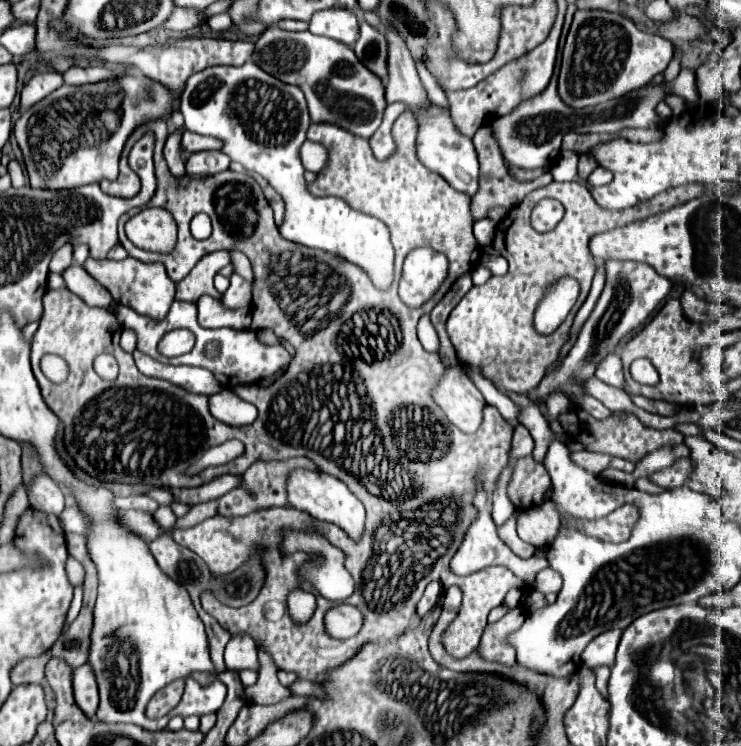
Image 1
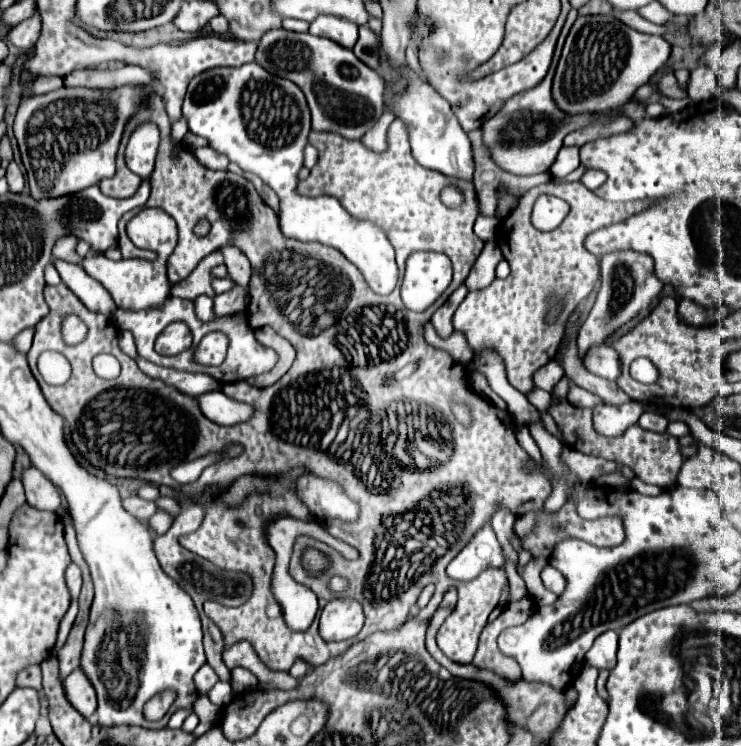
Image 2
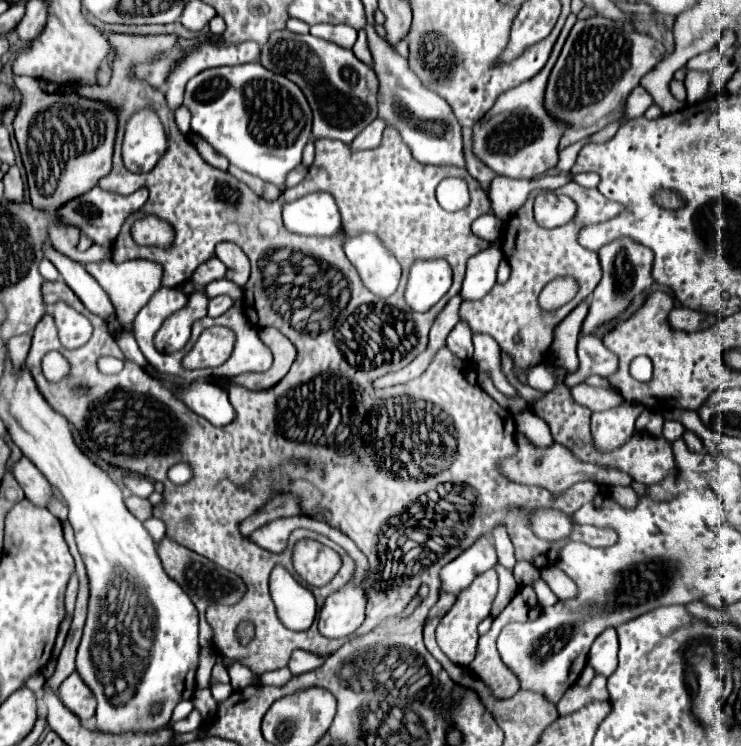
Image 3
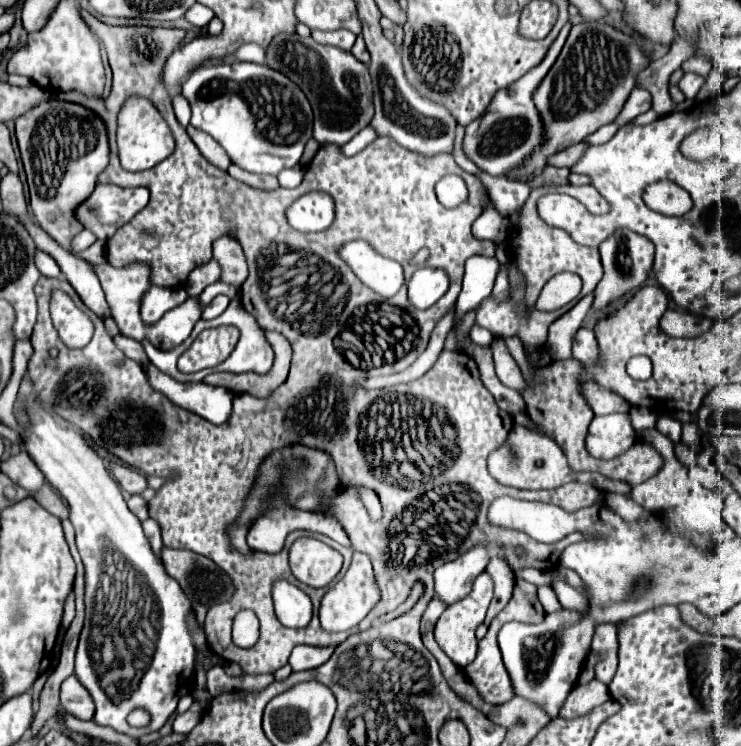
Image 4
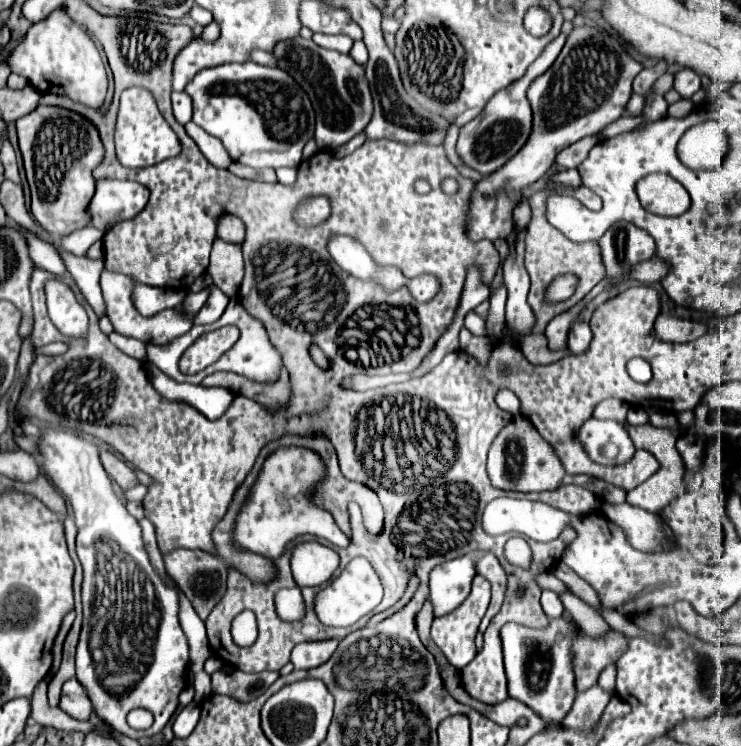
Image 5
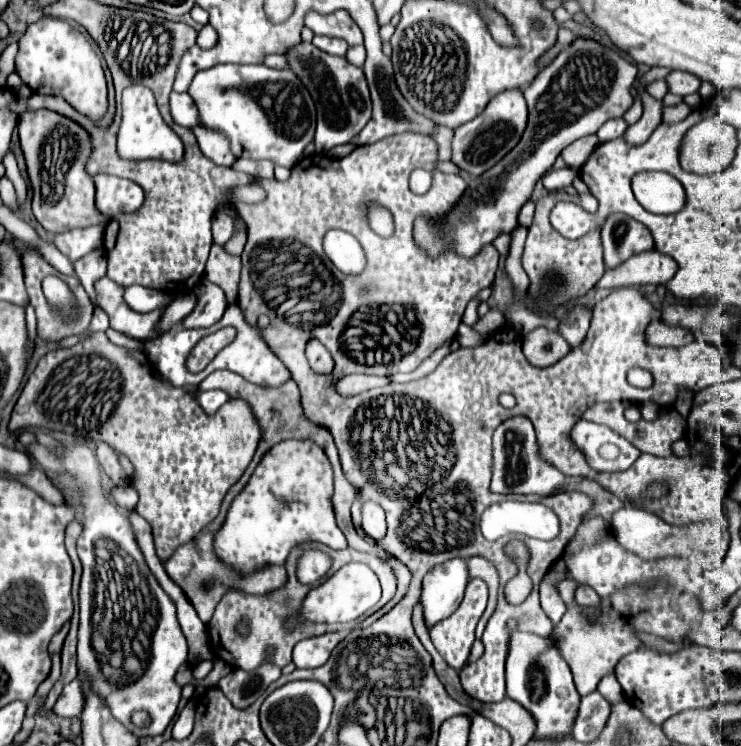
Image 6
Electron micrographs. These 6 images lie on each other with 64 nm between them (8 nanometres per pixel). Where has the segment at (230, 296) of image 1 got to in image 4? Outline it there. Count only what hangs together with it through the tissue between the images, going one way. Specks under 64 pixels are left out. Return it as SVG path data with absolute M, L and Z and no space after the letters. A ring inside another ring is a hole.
M216 296L208 306L204 306L202 308L202 320L212 320L212 318L216 318L216 316L220 316L224 310L226 310L226 306L228 306L228 296Z

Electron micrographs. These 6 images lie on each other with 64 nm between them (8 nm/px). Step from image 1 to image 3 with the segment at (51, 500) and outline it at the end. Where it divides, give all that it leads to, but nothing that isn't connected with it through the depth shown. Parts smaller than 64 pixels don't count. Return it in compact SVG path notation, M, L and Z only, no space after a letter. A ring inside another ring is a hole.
M22 456L10 468L10 472L16 478L16 482L22 486L28 500L32 500L36 506L46 506L48 504L48 500L52 496L52 488L48 484L48 480L44 478L44 474L26 456Z

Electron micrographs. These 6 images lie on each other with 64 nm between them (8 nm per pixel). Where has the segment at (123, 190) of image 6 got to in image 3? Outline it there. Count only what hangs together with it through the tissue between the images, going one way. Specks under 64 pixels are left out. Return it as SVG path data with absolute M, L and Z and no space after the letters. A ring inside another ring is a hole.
M92 188L84 196L80 196L80 198L68 202L66 206L62 206L58 210L58 218L62 222L78 226L82 230L82 234L88 234L88 238L92 238L96 244L110 246L116 240L124 220L132 212L138 212L146 204L146 200L148 200L148 188L140 188L140 190L136 190L132 194L126 194L126 196L116 194L116 192L104 192L102 188Z

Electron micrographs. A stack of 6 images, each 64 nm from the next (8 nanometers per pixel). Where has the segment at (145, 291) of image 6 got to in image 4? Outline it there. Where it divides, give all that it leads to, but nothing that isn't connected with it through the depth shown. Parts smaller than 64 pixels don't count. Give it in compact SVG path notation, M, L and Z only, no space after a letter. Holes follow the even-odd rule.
M152 286L144 292L142 300L140 300L140 314L142 320L152 324L156 320L160 320L160 316L164 312L168 312L174 306L180 306L184 300L188 298L184 288L160 288L160 286Z

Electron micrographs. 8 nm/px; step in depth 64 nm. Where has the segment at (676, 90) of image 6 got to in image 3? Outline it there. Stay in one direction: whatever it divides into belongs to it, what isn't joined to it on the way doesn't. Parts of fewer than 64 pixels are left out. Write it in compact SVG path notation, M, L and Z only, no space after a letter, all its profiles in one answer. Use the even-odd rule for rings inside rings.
M688 72L684 78L684 86L688 92L688 104L702 100L710 88L710 74L708 72Z

